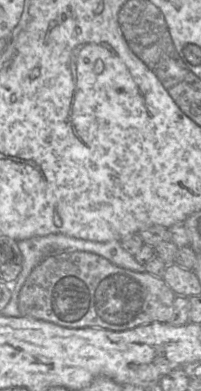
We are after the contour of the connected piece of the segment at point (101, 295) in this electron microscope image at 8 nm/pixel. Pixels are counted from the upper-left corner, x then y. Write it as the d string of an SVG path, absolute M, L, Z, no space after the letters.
M74 251L48 257L33 268L20 290L18 303L20 316L62 327L127 331L153 322L168 323L173 314L175 297L176 294L162 278L118 267L95 253Z

